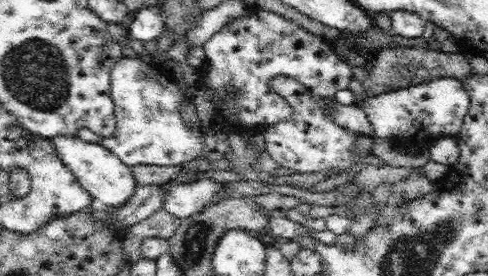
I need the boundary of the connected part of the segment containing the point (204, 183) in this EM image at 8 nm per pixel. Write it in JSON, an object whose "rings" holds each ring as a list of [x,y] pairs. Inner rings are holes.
{"rings":[[[199,180],[189,184],[170,182],[164,188],[162,205],[167,212],[186,219],[219,202],[224,197],[222,188],[221,184],[211,180]]]}

